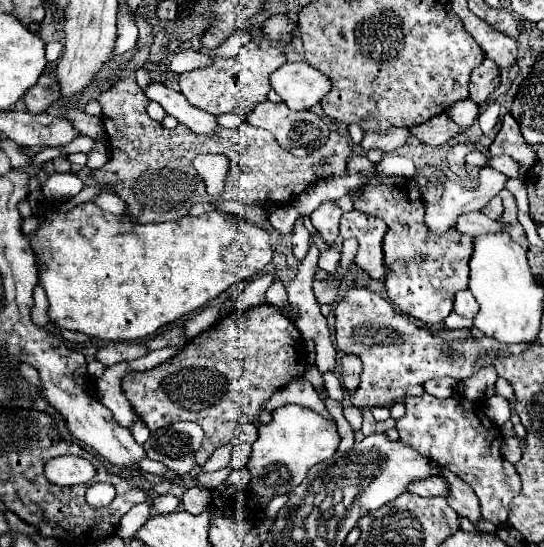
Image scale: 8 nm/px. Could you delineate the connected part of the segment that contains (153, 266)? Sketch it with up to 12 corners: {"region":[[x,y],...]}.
{"region":[[225,213],[31,237],[49,319],[137,341],[273,259]]}

